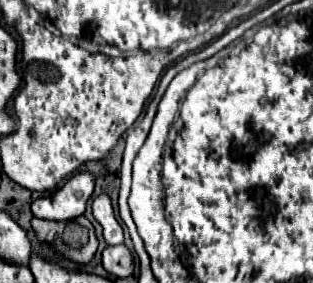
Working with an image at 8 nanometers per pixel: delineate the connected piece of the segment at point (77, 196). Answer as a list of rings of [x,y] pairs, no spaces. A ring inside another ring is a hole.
[[[79,172],[71,176],[65,186],[37,198],[33,202],[33,216],[55,222],[71,222],[85,212],[87,200],[93,194],[93,176],[89,172]]]

